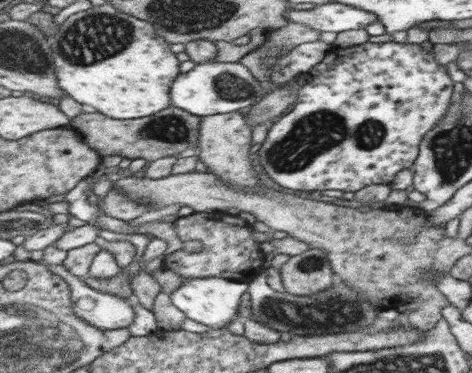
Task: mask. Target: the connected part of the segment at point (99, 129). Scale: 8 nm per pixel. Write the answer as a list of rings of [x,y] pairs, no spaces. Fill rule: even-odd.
[[[170,106],[168,110],[156,112],[155,115],[142,118],[115,120],[107,118],[98,112],[82,114],[68,124],[82,138],[88,148],[94,149],[100,156],[119,156],[130,159],[143,159],[152,162],[160,158],[178,155],[186,148],[198,150],[199,118],[186,111]]]

